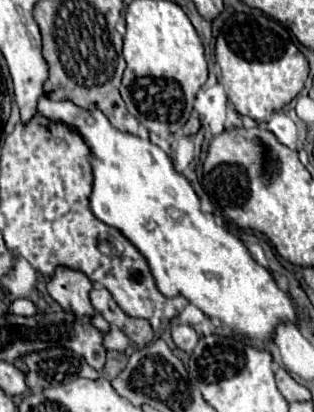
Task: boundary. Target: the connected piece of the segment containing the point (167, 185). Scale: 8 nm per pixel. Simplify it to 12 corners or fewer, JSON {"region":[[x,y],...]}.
{"region":[[41,97],[91,147],[93,215],[251,339],[297,323],[165,151]]}

